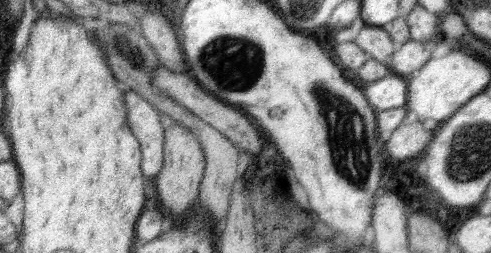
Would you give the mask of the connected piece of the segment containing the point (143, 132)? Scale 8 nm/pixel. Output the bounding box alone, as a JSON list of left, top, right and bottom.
[124,93,164,187]

